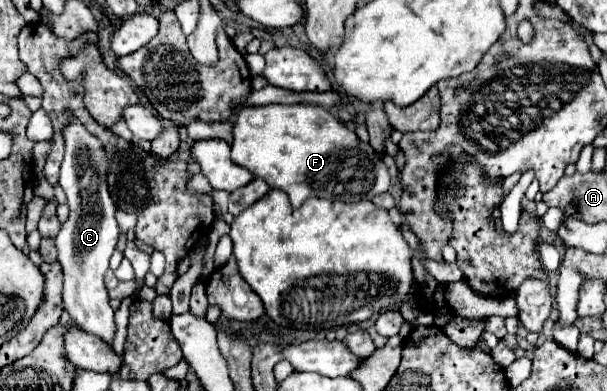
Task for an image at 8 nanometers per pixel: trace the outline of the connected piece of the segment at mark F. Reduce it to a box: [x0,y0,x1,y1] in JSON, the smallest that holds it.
[232,104,390,208]

